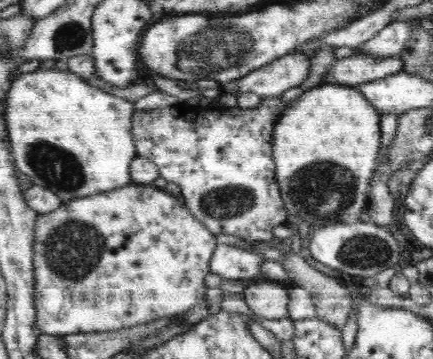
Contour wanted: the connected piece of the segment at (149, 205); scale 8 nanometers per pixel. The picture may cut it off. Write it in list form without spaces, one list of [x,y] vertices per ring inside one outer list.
[[[129,184],[98,195],[73,199],[52,212],[39,213],[35,224],[35,242],[33,242],[33,270],[35,288],[33,290],[36,310],[36,325],[48,335],[74,335],[75,333],[105,332],[120,328],[131,328],[139,324],[149,324],[158,318],[185,313],[189,308],[197,307],[206,296],[205,276],[210,273],[211,256],[218,247],[216,236],[203,224],[197,222],[195,216],[187,210],[179,197],[171,195],[152,184]]]

